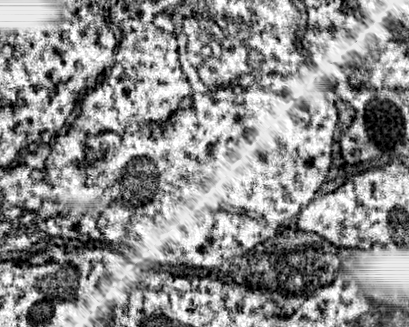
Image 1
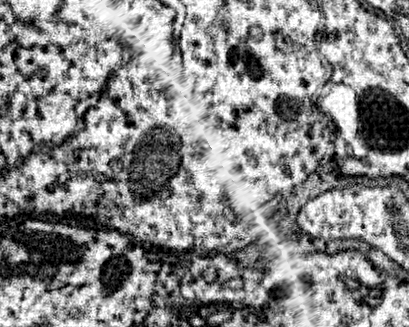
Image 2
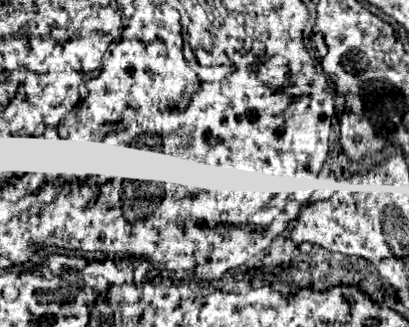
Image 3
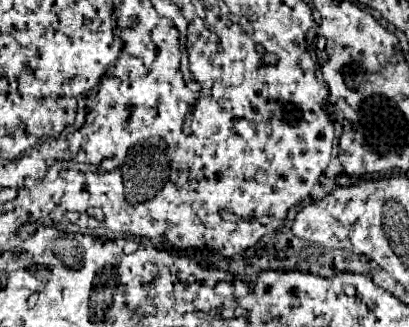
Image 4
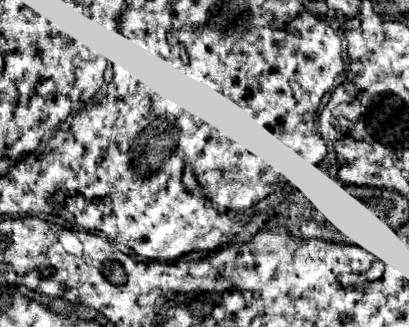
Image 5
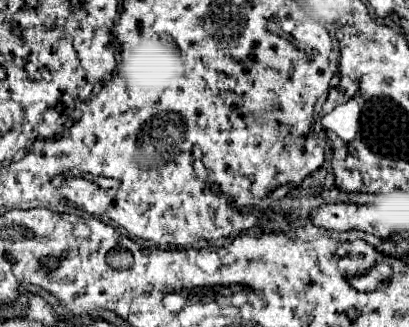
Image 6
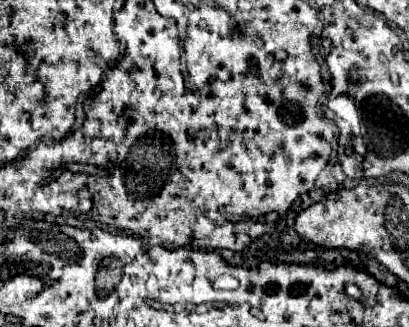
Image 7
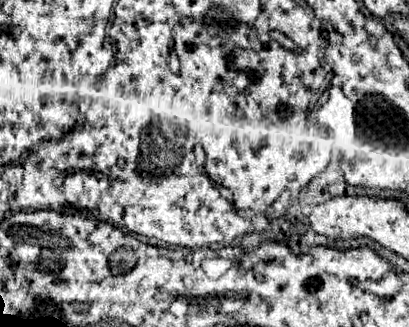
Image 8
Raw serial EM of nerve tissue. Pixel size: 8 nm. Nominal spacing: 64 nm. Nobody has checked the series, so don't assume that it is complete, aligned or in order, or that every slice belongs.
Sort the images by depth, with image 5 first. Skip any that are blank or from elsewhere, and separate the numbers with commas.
5, 6, 8, 2, 7, 4, 3, 1

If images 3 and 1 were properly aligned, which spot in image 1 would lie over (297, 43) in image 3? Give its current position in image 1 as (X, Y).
(294, 51)

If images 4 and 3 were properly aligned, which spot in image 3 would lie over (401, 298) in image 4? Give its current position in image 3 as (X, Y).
(401, 306)

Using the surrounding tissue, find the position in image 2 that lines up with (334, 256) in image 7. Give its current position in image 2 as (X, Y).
(331, 251)

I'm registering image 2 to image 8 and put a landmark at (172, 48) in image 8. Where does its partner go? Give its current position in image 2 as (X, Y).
(174, 44)

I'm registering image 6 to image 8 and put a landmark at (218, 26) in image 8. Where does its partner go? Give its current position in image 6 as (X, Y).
(223, 26)

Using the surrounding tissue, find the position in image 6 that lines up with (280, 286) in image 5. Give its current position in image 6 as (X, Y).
(285, 279)

